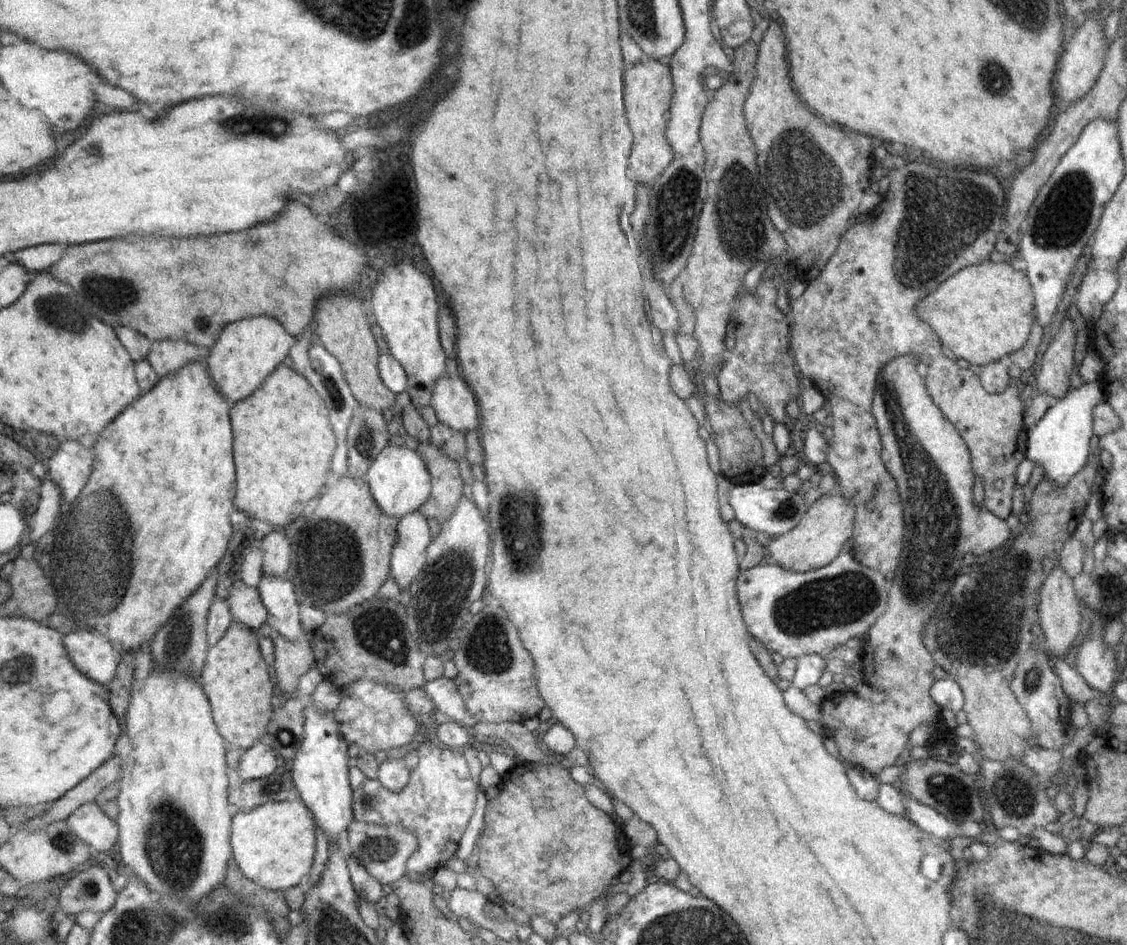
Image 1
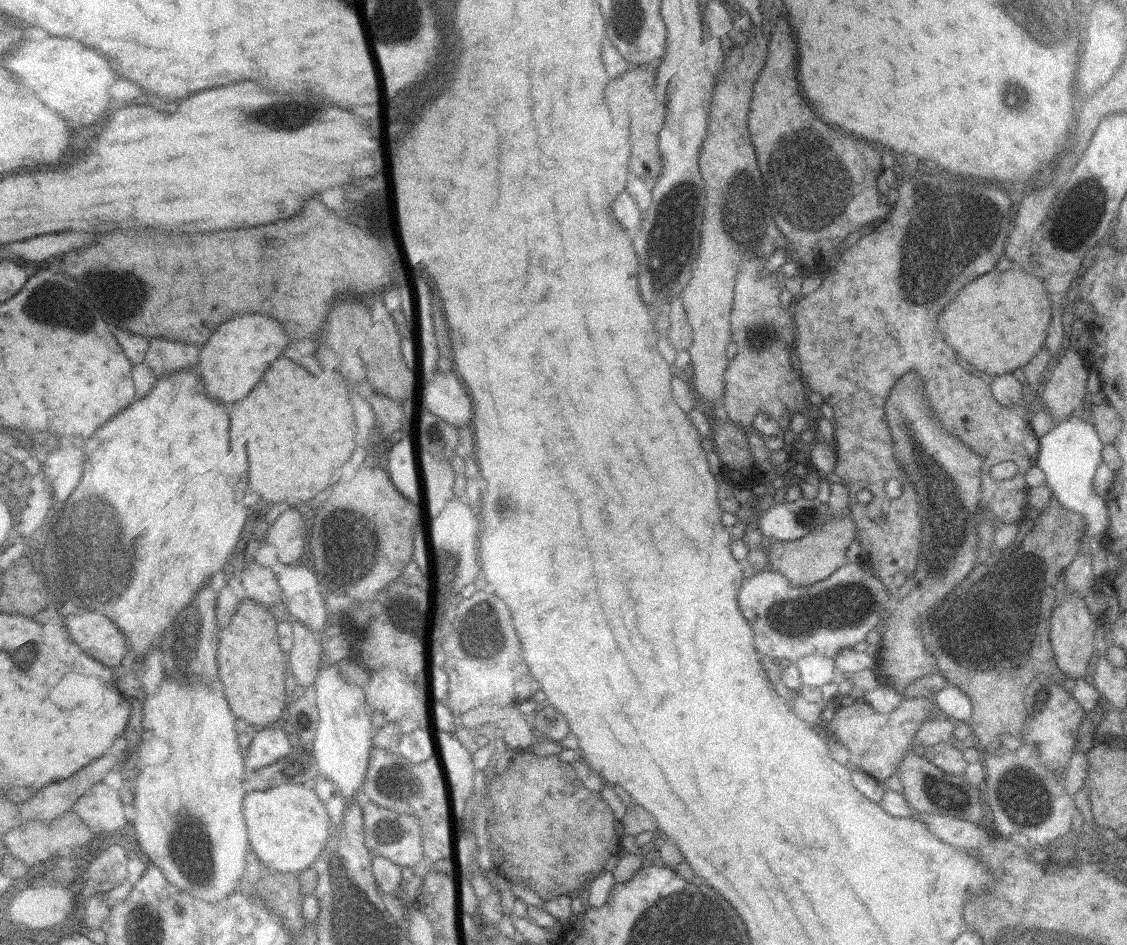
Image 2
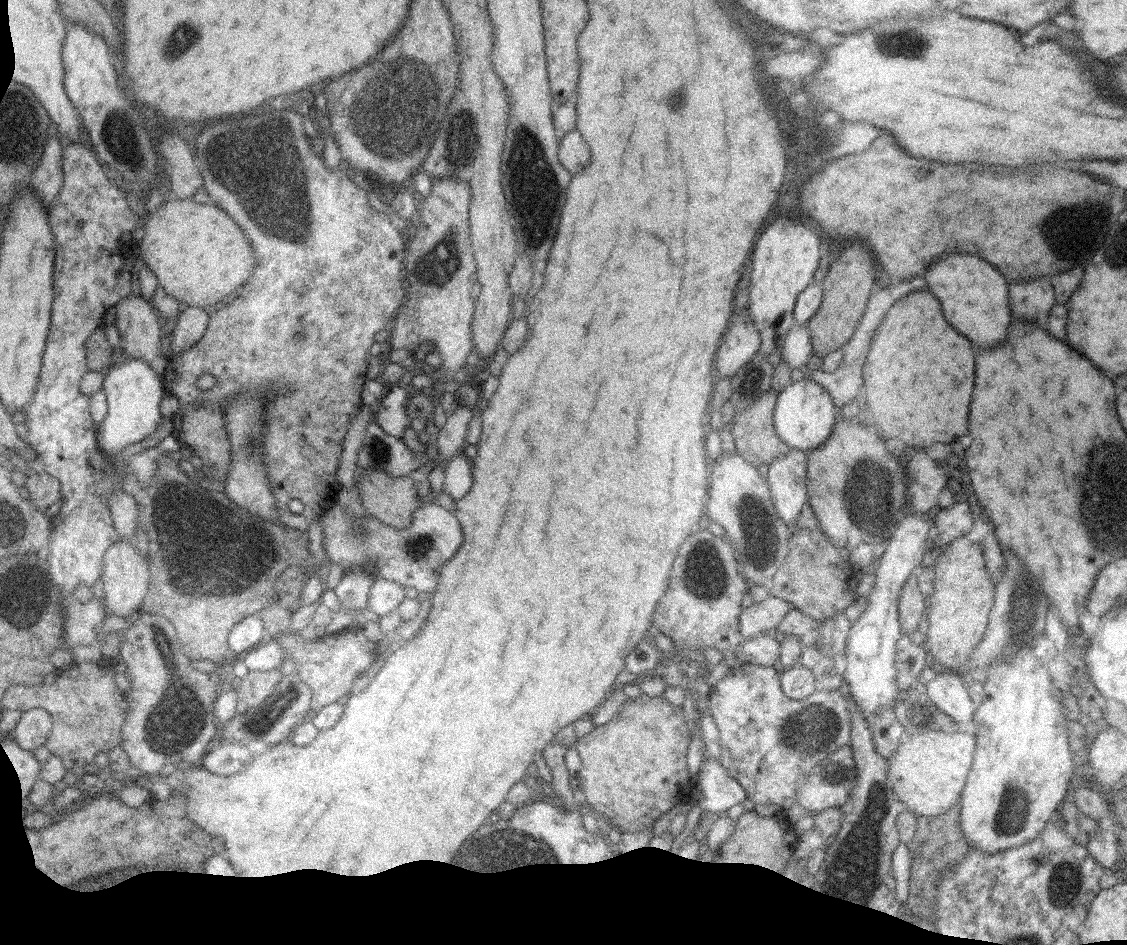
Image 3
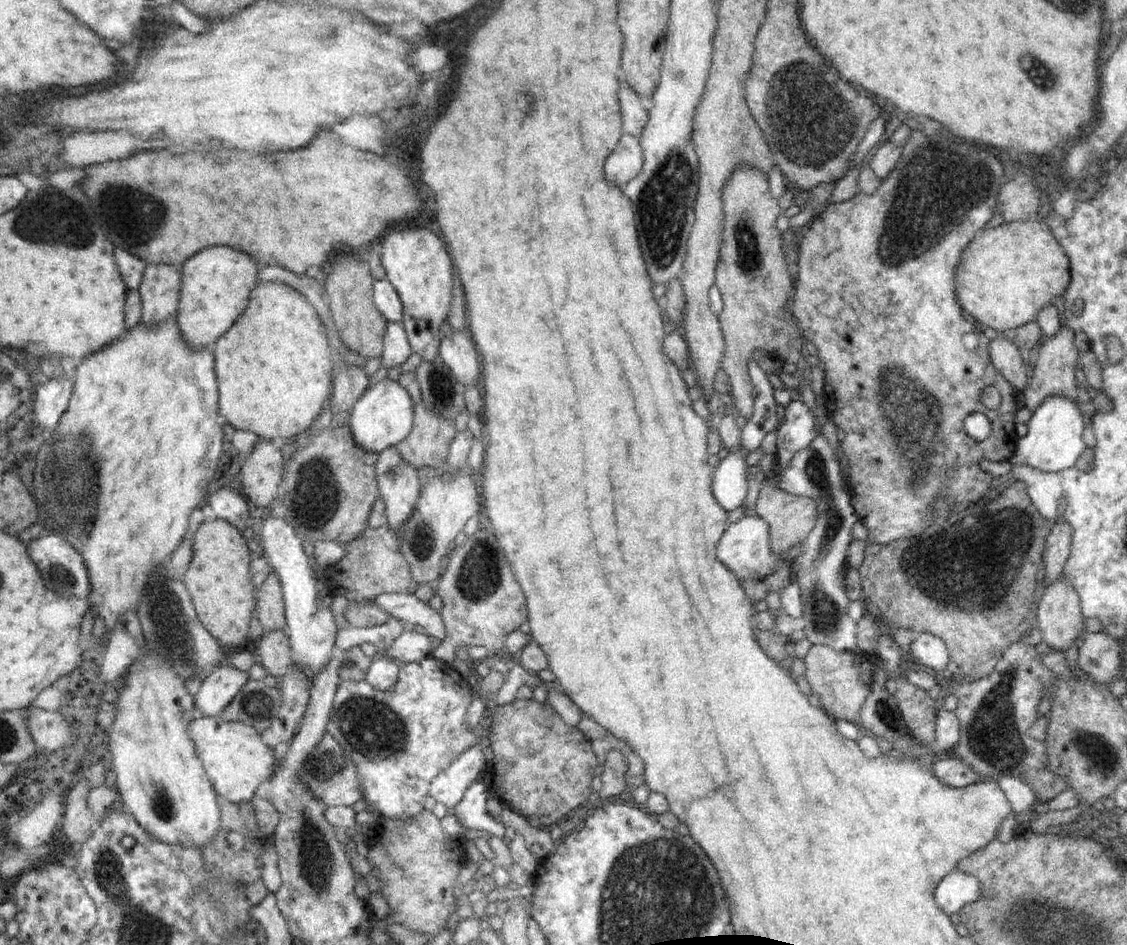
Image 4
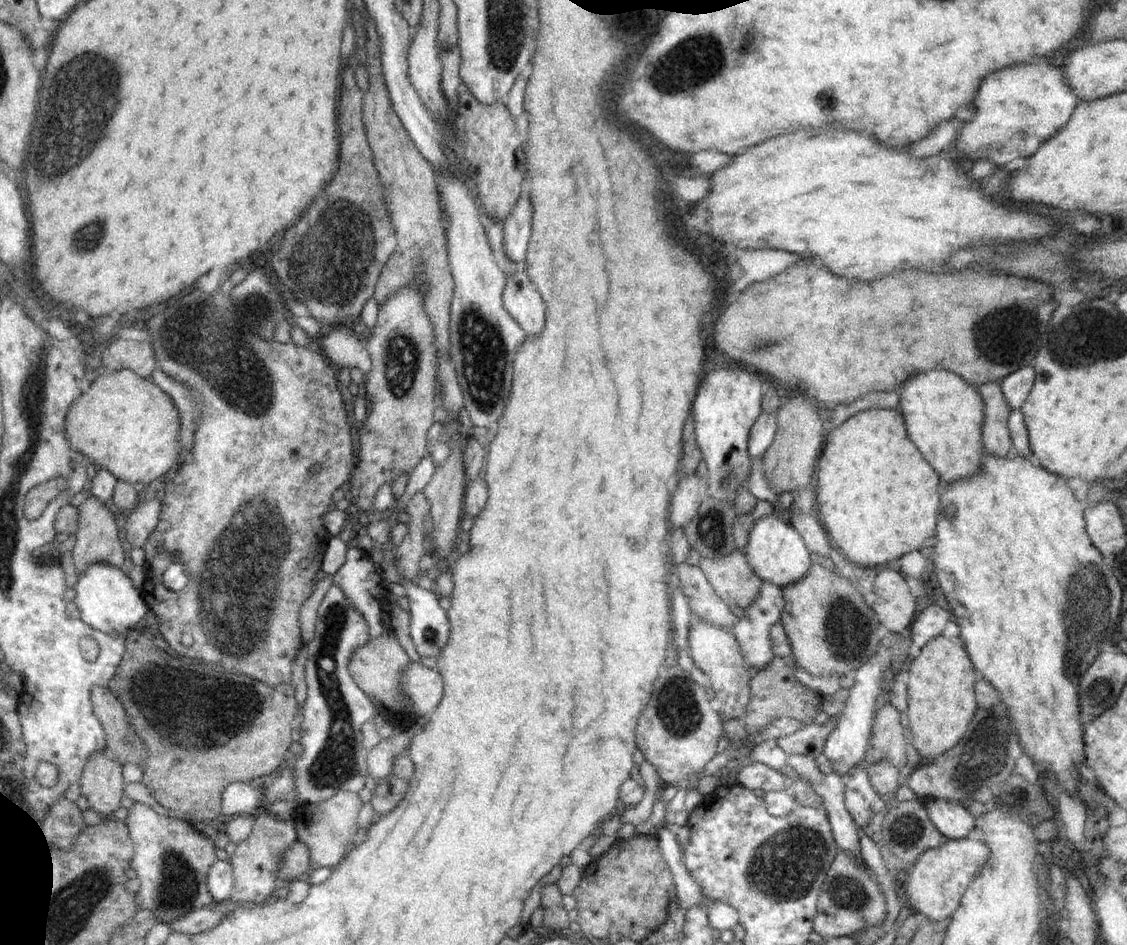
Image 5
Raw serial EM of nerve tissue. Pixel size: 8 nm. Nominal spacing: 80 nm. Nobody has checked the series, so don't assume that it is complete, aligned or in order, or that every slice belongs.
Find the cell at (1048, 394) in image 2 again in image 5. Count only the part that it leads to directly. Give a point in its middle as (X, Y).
(96, 541)

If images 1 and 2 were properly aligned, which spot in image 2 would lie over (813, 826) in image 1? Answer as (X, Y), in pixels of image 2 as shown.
(817, 833)

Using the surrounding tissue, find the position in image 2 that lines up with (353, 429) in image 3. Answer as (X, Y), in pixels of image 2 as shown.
(847, 498)

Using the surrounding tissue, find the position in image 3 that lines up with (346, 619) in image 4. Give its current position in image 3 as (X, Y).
(833, 628)

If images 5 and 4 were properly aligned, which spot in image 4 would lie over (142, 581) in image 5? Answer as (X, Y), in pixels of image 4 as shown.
(1013, 431)

